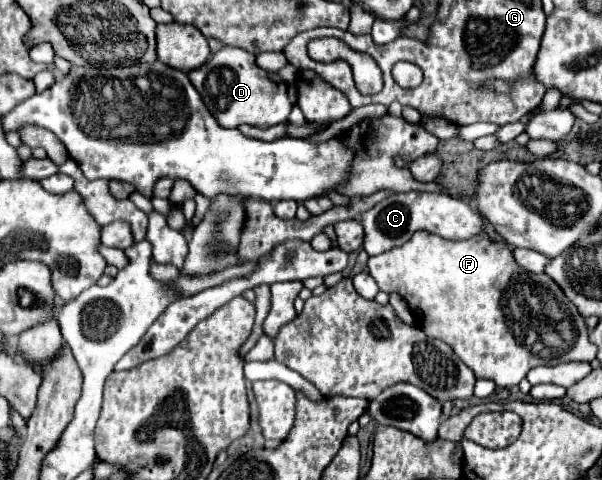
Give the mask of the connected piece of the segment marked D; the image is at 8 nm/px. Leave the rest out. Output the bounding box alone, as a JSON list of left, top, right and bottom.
[188,46,292,128]

